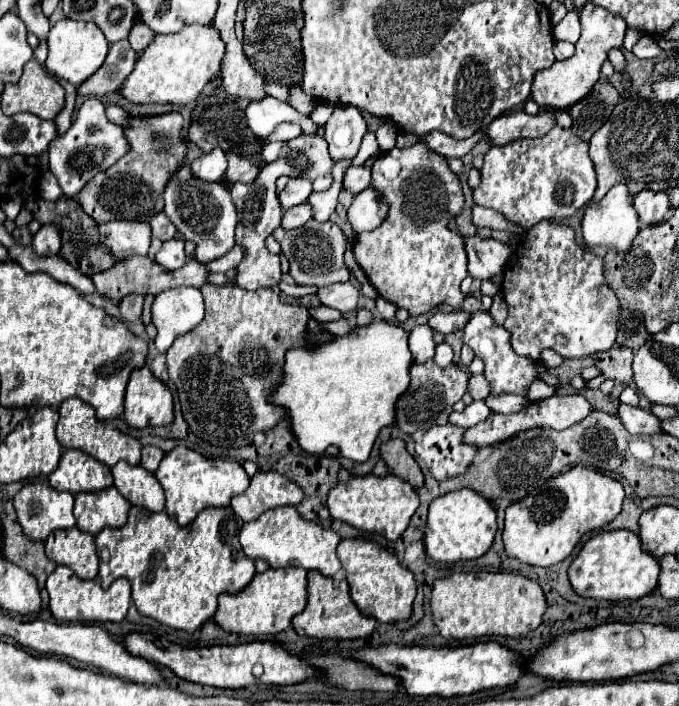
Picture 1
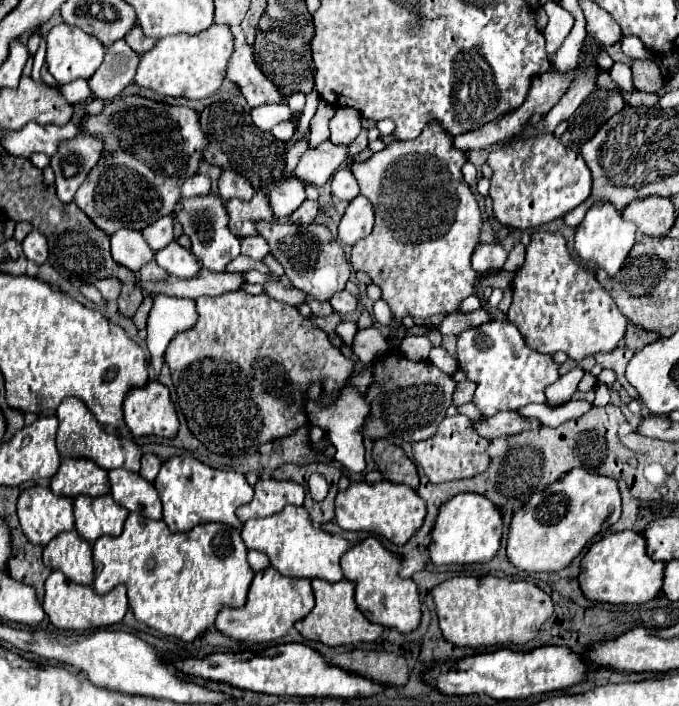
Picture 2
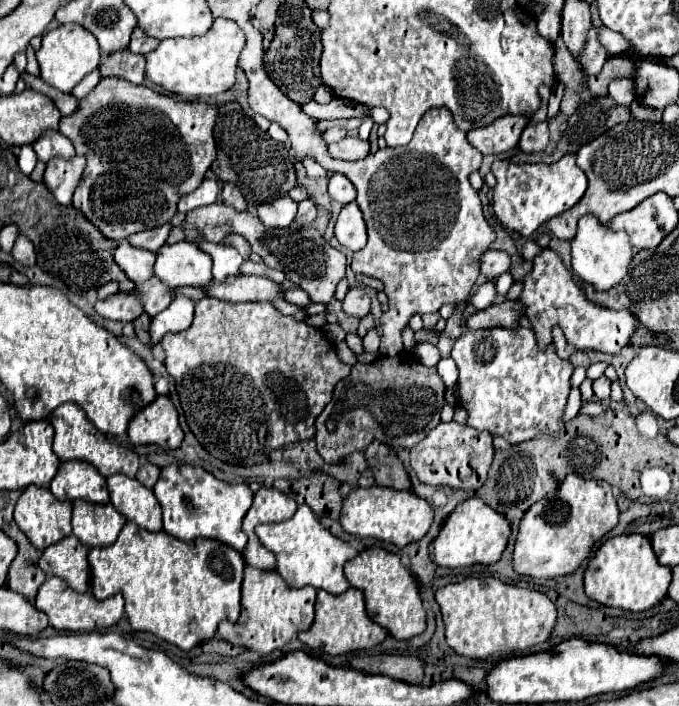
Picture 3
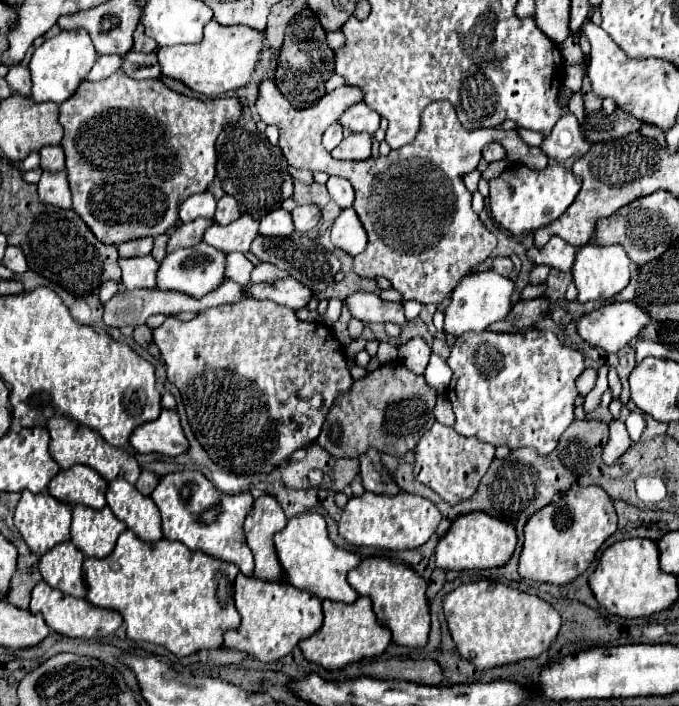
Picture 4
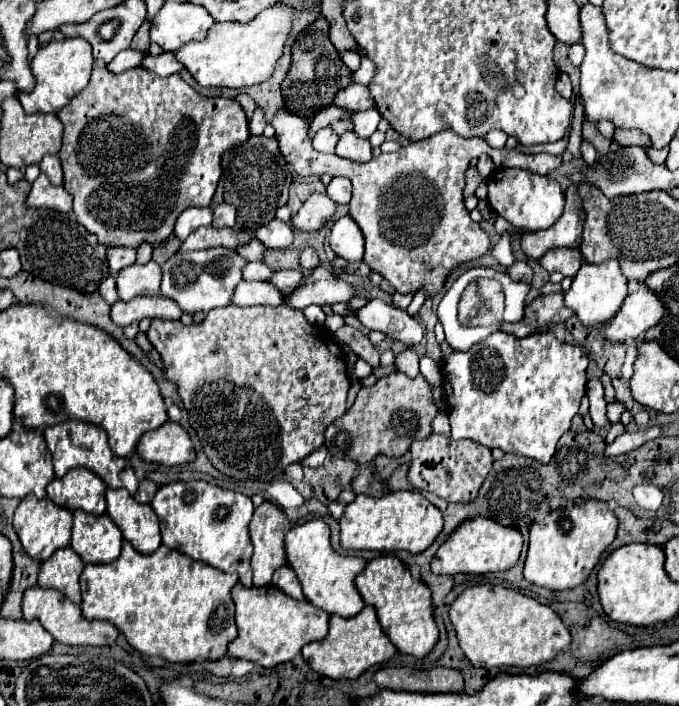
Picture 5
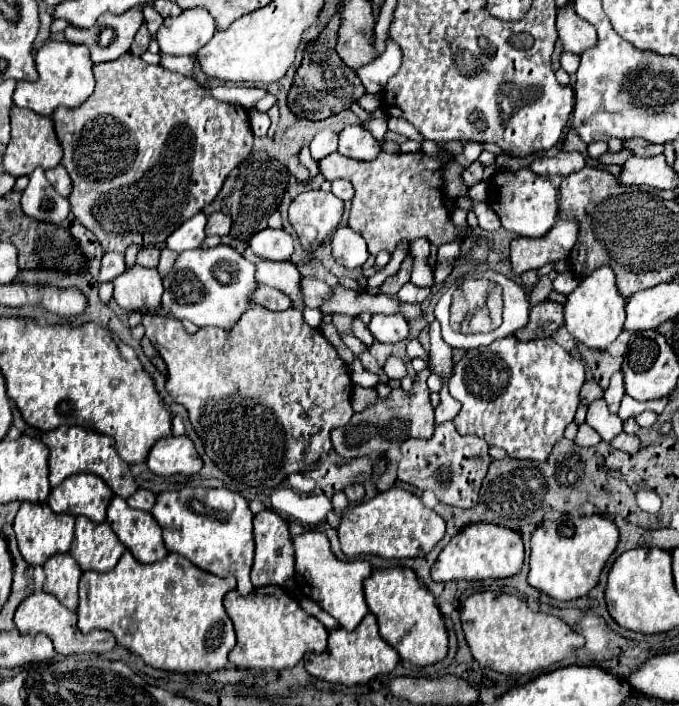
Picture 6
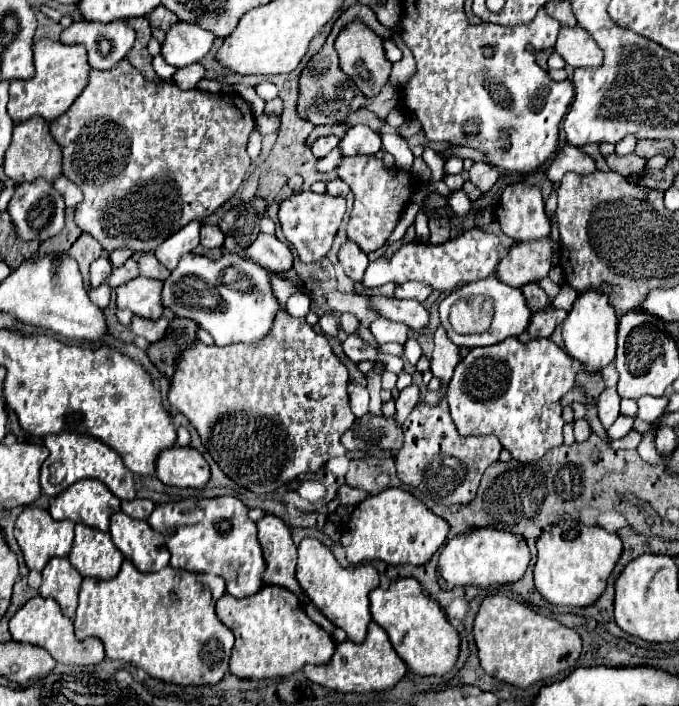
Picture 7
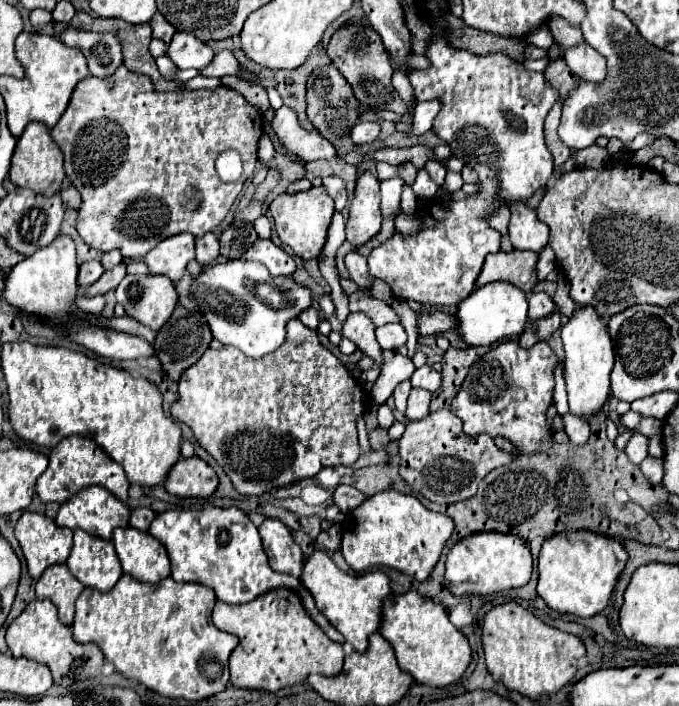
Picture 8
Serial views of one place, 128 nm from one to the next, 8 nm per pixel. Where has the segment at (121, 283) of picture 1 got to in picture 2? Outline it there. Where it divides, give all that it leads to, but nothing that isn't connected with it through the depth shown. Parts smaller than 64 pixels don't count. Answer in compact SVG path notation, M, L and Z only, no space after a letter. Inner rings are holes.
M206 268L200 270L192 280L180 280L170 276L164 284L148 284L148 292L184 296L184 298L200 298L200 296L224 296L228 292L238 292L244 284L244 276L236 272L210 272ZM108 278L108 280L98 280L96 282L96 288L100 290L100 294L108 300L108 302L114 302L120 294L120 280L116 278Z

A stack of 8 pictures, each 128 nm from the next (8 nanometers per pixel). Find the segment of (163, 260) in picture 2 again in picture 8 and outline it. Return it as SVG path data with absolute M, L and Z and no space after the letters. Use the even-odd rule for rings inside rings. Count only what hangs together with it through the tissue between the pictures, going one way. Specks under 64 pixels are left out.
M244 258L208 266L196 278L190 278L190 274L186 272L184 278L180 282L176 282L176 290L180 294L180 304L184 308L200 310L206 316L212 336L216 340L220 340L224 346L236 346L248 358L254 358L254 360L276 352L276 348L280 348L280 344L284 344L288 320L296 320L300 316L300 312L304 312L304 308L312 306L312 300L314 300L308 286L298 284L292 278L274 278L264 268L264 264L248 262Z

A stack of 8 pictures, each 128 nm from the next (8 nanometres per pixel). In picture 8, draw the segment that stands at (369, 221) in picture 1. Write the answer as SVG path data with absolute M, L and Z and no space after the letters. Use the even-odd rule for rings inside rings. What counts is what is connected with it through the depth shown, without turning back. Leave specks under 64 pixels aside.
M348 252L344 262L346 262L346 268L348 268L348 272L350 272L350 280L354 280L356 286L358 286L362 292L370 290L370 286L374 284L374 276L368 274L366 258L360 256L360 254L356 254L356 252Z

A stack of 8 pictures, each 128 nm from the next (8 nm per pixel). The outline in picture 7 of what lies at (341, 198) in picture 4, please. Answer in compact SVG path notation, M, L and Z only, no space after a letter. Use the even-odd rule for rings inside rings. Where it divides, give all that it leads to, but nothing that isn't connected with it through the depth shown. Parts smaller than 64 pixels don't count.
M330 180L330 182L326 184L326 192L332 194L332 196L346 196L346 194L350 192L350 188L348 188L348 184L344 184L342 180Z

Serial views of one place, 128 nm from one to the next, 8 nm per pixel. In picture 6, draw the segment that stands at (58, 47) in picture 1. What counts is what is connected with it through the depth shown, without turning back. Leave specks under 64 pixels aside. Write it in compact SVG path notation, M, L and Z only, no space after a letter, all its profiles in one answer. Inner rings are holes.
M46 42L36 52L36 68L38 68L38 80L36 82L18 82L14 90L14 106L34 110L40 116L52 116L52 112L60 106L74 108L80 106L92 92L94 92L94 74L92 74L92 60L90 52L82 44L70 44L70 42Z

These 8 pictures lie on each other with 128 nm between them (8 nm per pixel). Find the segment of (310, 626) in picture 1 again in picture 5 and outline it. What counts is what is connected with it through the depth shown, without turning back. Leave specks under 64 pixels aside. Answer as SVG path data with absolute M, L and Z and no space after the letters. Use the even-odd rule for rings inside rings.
M366 606L360 614L354 618L340 618L330 616L330 632L322 642L312 642L302 648L302 656L308 662L308 666L328 678L334 680L356 680L360 674L364 674L368 668L376 664L386 664L396 654L394 644L384 634L376 610L372 606Z

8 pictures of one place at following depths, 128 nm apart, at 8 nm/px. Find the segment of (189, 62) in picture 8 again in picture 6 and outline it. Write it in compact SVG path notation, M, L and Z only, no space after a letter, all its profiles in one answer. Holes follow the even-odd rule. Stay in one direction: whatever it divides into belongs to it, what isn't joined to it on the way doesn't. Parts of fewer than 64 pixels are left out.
M204 8L184 10L176 18L164 18L156 40L160 54L168 56L194 56L216 32L212 16Z

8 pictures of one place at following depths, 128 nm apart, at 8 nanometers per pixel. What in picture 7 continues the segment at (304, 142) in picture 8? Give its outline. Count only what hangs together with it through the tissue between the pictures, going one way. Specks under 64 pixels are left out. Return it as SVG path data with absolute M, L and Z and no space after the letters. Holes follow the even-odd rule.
M260 114L256 120L258 120L260 134L276 132L276 130L278 130L278 126L280 126L280 116L278 116L278 114ZM324 136L324 138L318 138L311 147L312 154L317 159L324 158L332 148L338 146L338 138L336 136Z

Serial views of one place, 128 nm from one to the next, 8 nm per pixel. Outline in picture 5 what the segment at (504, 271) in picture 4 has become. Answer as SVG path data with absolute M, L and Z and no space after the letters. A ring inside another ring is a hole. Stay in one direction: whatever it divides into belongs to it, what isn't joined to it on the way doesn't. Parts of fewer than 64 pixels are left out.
M514 262L510 268L508 268L508 276L512 280L520 280L520 282L532 282L532 268L528 266L528 262Z

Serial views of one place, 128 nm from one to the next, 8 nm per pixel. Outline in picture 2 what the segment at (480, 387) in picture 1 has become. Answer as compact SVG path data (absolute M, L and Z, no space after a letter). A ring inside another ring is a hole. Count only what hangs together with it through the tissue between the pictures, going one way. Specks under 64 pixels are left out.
M458 382L456 390L454 390L454 396L452 396L452 404L454 406L462 406L462 404L470 402L474 390L476 390L474 382Z

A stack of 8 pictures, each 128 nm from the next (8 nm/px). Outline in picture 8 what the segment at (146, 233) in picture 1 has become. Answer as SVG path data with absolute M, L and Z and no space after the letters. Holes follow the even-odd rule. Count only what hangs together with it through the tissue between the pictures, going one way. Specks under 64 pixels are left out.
M126 276L116 288L116 300L124 306L126 316L158 332L178 304L178 292L168 276L140 276L130 286Z

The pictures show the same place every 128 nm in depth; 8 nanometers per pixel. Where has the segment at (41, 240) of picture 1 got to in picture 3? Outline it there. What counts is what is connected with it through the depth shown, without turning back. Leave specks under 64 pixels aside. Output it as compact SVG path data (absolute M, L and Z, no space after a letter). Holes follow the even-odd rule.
M18 236L18 240L14 242L12 248L12 258L22 264L22 266L34 266L36 262L36 254L34 254L34 246L26 236Z

